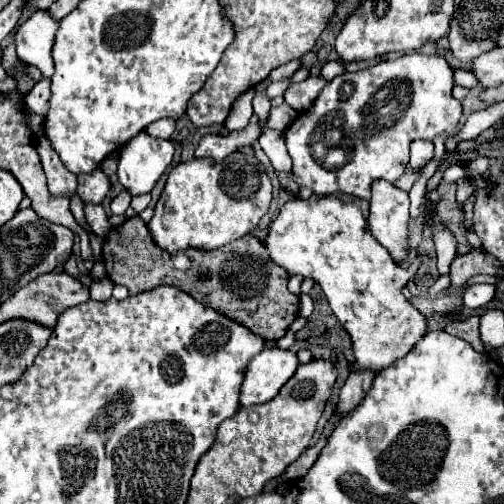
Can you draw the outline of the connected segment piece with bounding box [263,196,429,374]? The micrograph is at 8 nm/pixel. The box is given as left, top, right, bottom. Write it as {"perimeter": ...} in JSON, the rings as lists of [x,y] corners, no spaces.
{"perimeter":[[[311,196],[309,200],[291,200],[283,204],[279,216],[269,226],[269,234],[263,240],[263,246],[269,252],[269,258],[281,266],[289,276],[299,274],[303,278],[313,278],[327,296],[333,314],[339,318],[343,328],[349,332],[353,340],[355,354],[355,372],[381,372],[395,360],[409,354],[409,350],[425,336],[427,318],[407,302],[403,296],[403,288],[407,282],[419,272],[421,264],[429,260],[429,254],[419,254],[413,264],[401,268],[393,262],[387,248],[383,248],[367,228],[369,202],[351,200],[351,196]]]}

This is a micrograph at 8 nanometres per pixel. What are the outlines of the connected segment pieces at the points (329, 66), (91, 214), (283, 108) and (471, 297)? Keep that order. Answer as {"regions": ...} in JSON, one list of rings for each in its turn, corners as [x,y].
{"regions":[[[[331,60],[331,62],[327,62],[327,64],[323,64],[323,68],[321,68],[321,78],[323,80],[333,80],[335,76],[339,76],[339,74],[343,74],[345,70],[343,70],[343,64],[339,62],[339,60]]],[[[85,204],[85,220],[91,226],[91,230],[101,238],[111,230],[111,224],[109,224],[105,210],[97,204]]],[[[281,104],[281,106],[277,106],[277,108],[271,108],[271,112],[269,112],[269,128],[275,128],[275,130],[287,130],[289,126],[291,126],[291,122],[295,120],[299,116],[299,112],[295,110],[295,108],[291,108],[289,104]]],[[[473,284],[465,288],[463,294],[463,304],[471,310],[485,306],[487,302],[491,302],[495,296],[495,285],[493,284]]]]}

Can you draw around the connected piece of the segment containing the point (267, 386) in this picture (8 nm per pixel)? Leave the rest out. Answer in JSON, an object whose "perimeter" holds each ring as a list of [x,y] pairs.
{"perimeter":[[[277,346],[265,348],[247,366],[241,386],[241,406],[269,402],[295,374],[297,366],[299,358],[293,350],[281,350]]]}

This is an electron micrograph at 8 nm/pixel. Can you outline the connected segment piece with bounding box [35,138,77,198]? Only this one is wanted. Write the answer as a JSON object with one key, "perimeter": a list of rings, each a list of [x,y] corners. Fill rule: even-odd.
{"perimeter":[[[39,138],[35,148],[41,156],[41,164],[43,164],[43,170],[47,176],[47,186],[49,186],[51,196],[73,198],[77,194],[77,176],[63,168],[59,156],[55,156],[55,152],[49,148],[47,138]]]}

